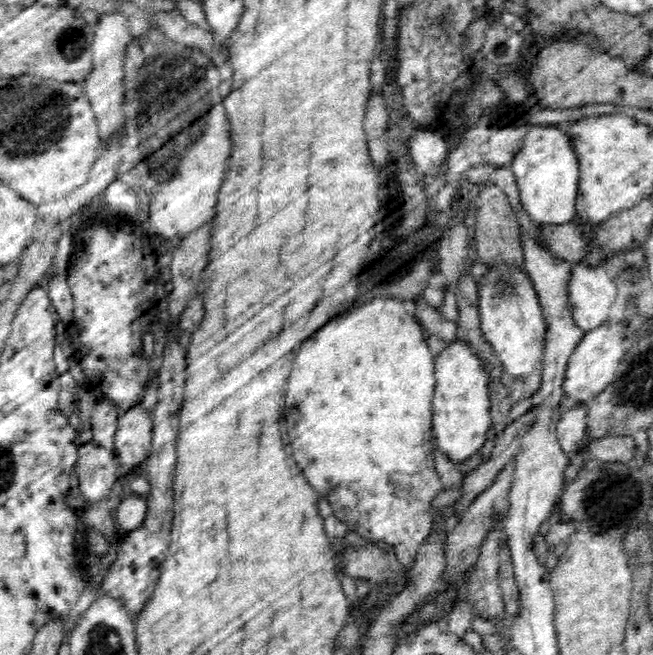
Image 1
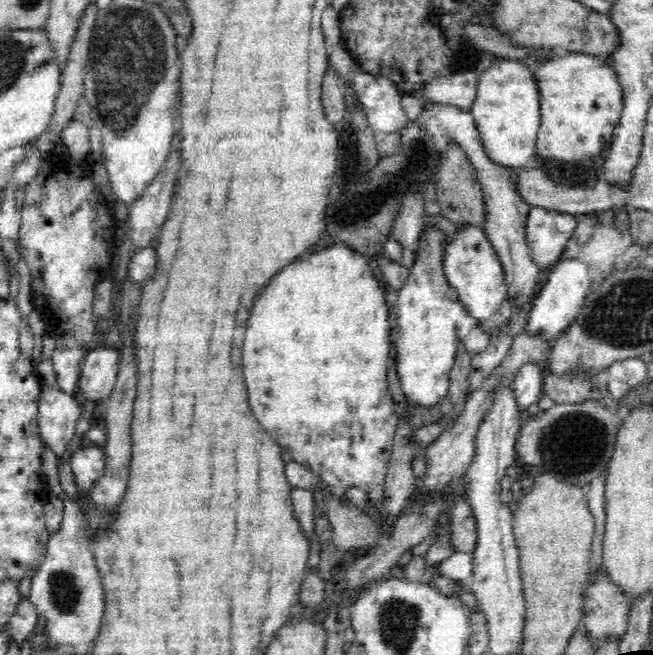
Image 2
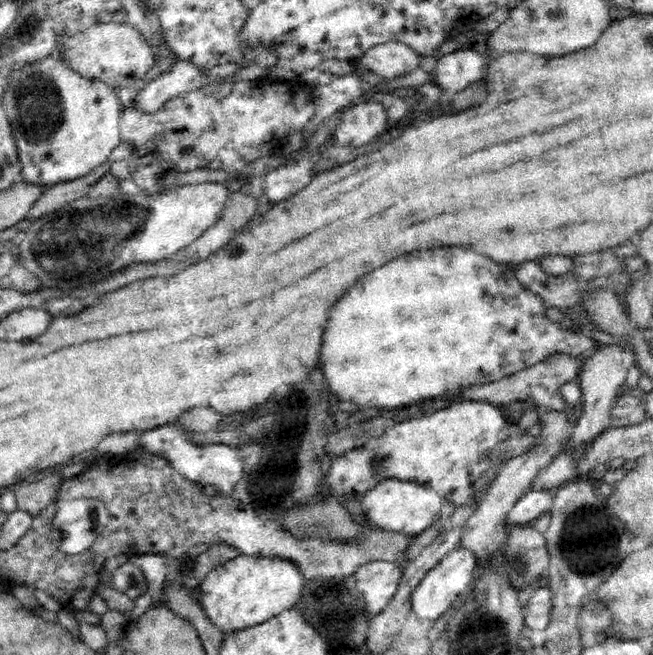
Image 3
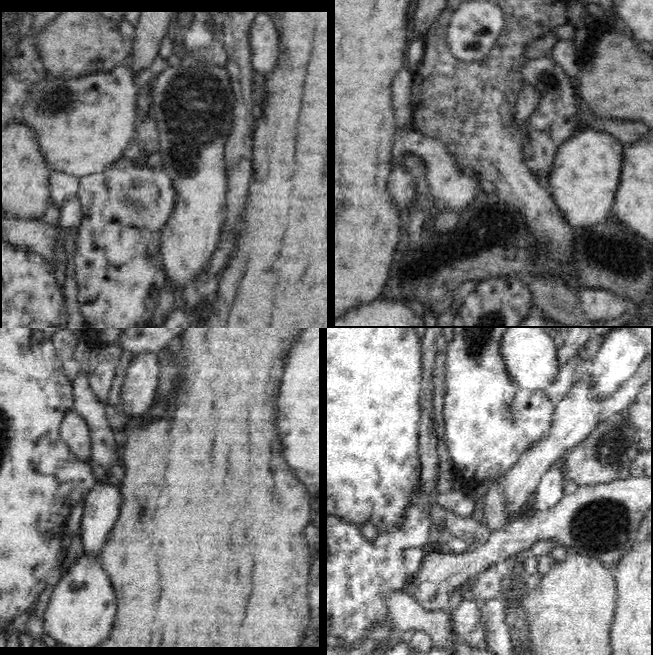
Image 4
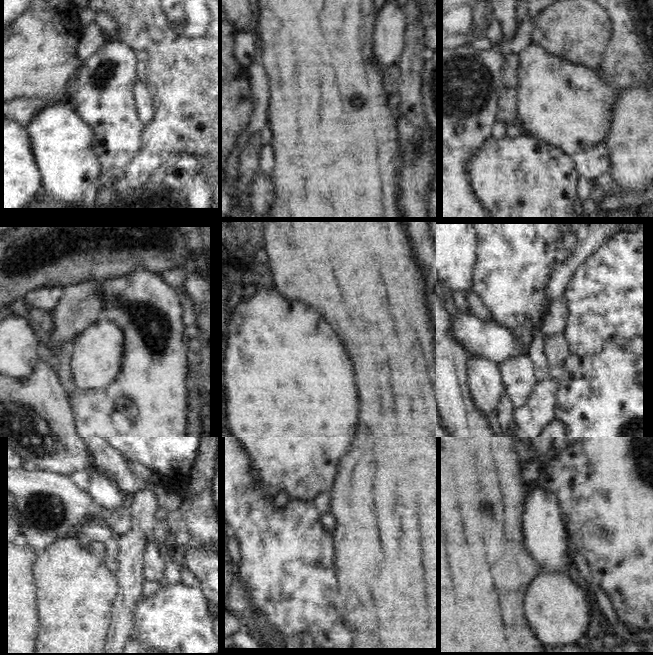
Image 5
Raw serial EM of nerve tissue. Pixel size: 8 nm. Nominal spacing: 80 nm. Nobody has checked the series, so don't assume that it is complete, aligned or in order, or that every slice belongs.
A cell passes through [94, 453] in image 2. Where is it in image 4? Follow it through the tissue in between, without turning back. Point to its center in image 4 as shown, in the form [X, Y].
[102, 507]

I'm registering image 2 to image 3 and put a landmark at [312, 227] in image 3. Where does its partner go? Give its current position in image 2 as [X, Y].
[188, 286]

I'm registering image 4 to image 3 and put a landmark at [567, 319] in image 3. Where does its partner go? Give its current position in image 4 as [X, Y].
[379, 553]

